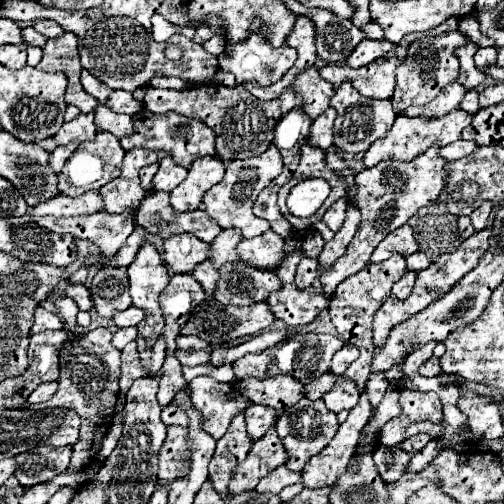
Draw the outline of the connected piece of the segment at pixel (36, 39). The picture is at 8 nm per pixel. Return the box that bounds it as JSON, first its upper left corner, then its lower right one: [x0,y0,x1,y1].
[22,26,48,48]

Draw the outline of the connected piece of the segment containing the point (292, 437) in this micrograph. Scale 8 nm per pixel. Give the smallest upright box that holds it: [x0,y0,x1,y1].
[276,398,338,472]

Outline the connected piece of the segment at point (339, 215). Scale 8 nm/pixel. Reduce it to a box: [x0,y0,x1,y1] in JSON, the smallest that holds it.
[324,198,348,232]

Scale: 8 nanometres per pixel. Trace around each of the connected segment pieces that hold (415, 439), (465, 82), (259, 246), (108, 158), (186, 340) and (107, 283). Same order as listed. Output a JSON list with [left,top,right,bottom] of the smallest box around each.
[[402,434,432,454],[458,42,486,90],[238,230,284,270],[58,130,124,198],[176,336,208,350],[90,266,132,318]]

